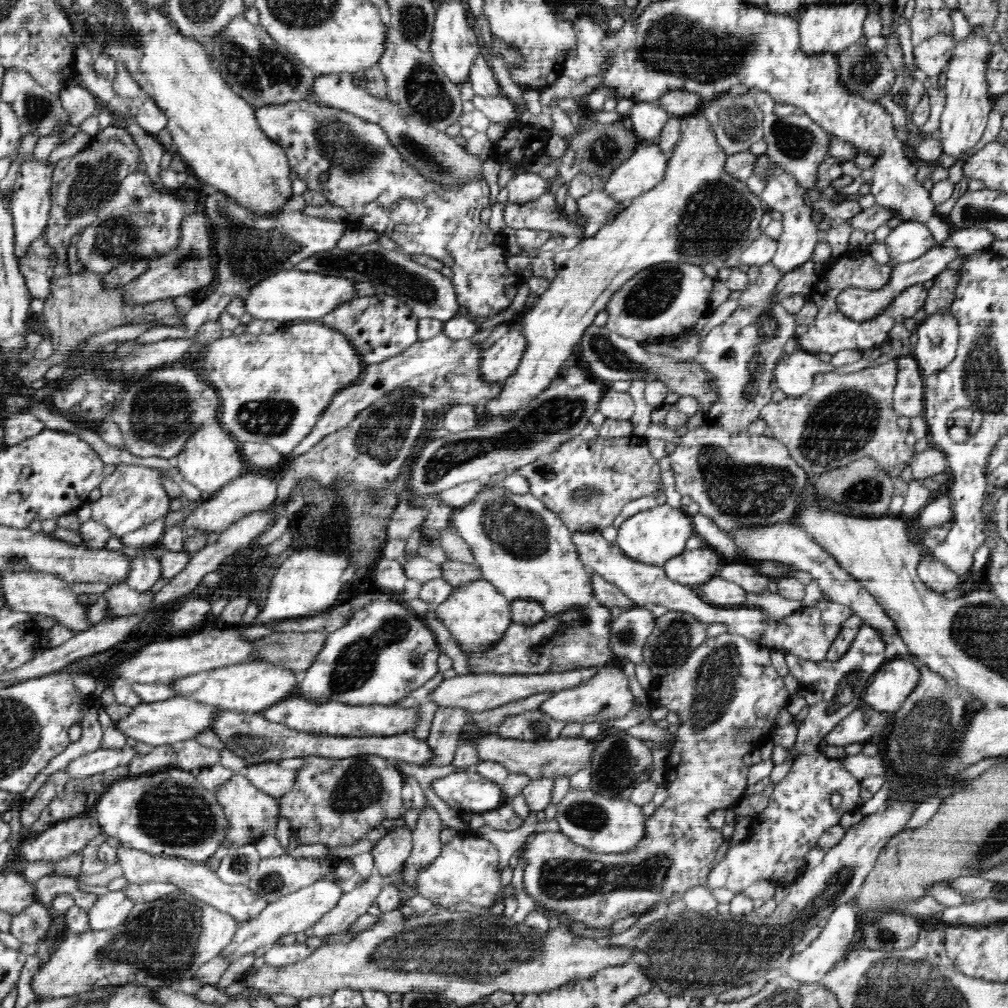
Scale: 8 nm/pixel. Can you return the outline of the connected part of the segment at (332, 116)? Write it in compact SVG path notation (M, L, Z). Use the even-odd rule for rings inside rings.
M314 100L268 104L255 111L255 118L262 133L284 150L293 176L306 182L308 190L325 195L329 205L346 210L349 216L355 217L356 226L390 237L406 256L425 254L452 269L456 276L458 304L469 316L494 318L512 306L523 280L520 274L512 274L506 265L506 245L502 235L494 233L488 223L480 220L480 213L490 205L490 188L484 178L467 181L456 189L428 181L418 175L412 165L402 161L400 151L390 145L380 124L364 121L332 106L319 107ZM322 173L330 175L325 182L318 180Z

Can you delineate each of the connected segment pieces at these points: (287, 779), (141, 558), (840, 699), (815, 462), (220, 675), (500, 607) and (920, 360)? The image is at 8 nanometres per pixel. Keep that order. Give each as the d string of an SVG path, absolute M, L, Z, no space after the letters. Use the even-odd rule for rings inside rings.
M274 761L249 765L243 773L250 783L277 799L290 792L296 784L296 771L282 768Z
M144 551L137 558L130 560L132 570L128 574L127 585L138 592L149 591L156 581L161 578L162 567L160 561L152 555Z
M863 625L850 650L836 662L810 662L796 654L784 654L789 674L798 679L800 685L822 691L822 701L809 706L806 718L799 725L795 743L797 756L787 775L774 787L764 812L755 815L758 826L754 826L745 839L732 845L724 858L711 868L707 876L711 890L725 888L736 894L758 880L784 885L794 882L806 870L804 857L816 847L822 834L839 824L846 812L859 808L860 781L847 771L842 760L822 754L819 744L843 718L862 706L861 694L889 660L886 647L876 629ZM834 790L842 795L837 809L830 803Z
M894 359L866 366L858 372L837 374L827 372L815 376L812 388L801 397L770 402L759 418L767 422L772 436L789 450L790 456L807 474L828 472L858 460L872 457L883 470L904 465L910 468L916 456L908 446L897 423L899 415L893 408L893 390L897 383L898 365Z
M258 660L194 674L175 680L170 686L173 686L177 697L186 697L186 699L216 706L222 711L254 714L296 694L299 678L288 668Z
M483 576L474 582L454 586L448 600L438 606L436 615L438 615L438 621L442 622L450 631L462 653L482 653L489 647L500 643L513 622L511 620L511 604Z
M950 310L927 315L914 332L918 336L918 342L911 353L923 376L944 370L955 358L959 344L959 326Z

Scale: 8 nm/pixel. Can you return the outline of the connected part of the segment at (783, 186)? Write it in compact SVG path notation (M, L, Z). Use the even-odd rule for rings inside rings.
M782 170L782 172L770 172L770 176L766 178L766 188L760 195L762 201L782 220L783 232L777 239L777 249L771 262L783 275L806 264L816 248L818 224L812 219L813 208L804 201L806 192L788 172Z

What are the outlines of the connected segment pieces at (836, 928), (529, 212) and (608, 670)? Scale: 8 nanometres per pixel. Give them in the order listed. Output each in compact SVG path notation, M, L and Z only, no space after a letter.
M849 902L838 906L834 912L829 916L827 924L821 928L820 934L813 940L810 945L810 950L806 947L806 950L796 953L795 956L791 956L788 961L788 974L794 978L794 980L800 980L800 982L821 982L823 976L832 968L837 965L837 962L844 958L852 948L854 938L858 934L859 919L858 910L856 905L852 905Z
M550 190L532 202L524 204L507 202L504 208L504 220L510 228L549 230L556 235L575 235L582 239L584 224L579 222L578 214L574 221L567 221L564 216L564 208L559 211L556 195L552 195Z
M602 666L598 675L589 682L574 689L562 690L550 695L537 710L560 722L602 722L606 719L616 719L626 716L634 705L634 696L629 688L627 676L623 672L623 666Z

